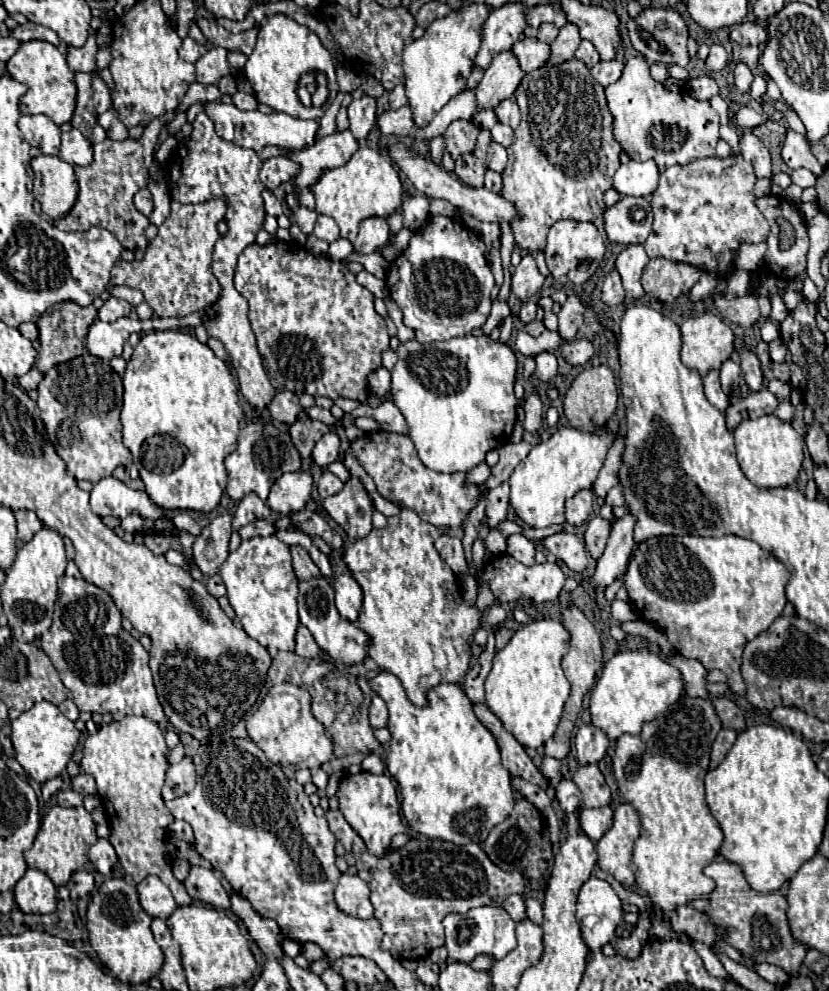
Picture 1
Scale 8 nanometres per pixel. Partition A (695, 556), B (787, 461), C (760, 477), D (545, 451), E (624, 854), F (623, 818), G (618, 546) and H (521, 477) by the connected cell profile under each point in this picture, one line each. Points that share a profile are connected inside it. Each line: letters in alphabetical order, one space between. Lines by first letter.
A
B C
D H
E F
G

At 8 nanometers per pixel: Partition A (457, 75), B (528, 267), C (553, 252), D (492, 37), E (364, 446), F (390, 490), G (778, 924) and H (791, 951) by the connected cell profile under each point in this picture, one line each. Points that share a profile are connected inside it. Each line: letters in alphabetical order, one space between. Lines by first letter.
A
B
C
D
E F
G H

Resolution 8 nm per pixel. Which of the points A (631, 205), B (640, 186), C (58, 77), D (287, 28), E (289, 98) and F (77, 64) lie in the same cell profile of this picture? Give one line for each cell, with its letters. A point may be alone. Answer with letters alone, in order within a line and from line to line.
A
B
C
D E
F

